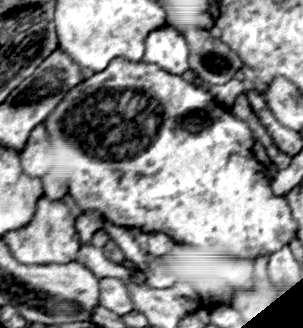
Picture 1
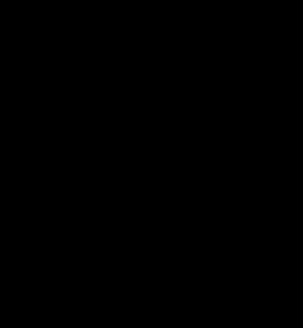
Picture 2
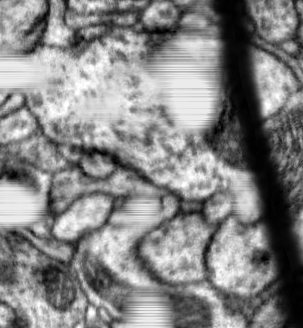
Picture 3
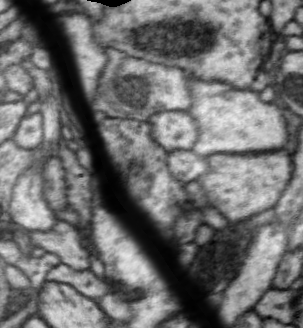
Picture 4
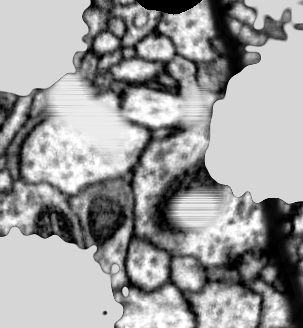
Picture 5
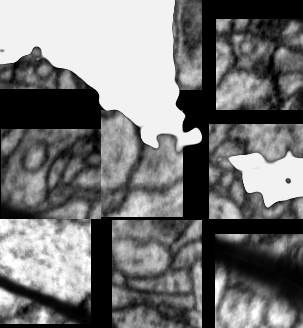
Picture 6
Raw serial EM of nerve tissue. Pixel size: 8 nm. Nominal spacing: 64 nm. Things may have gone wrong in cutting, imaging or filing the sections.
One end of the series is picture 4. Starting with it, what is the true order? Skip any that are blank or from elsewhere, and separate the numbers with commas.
4, 5, 6, 1, 3

